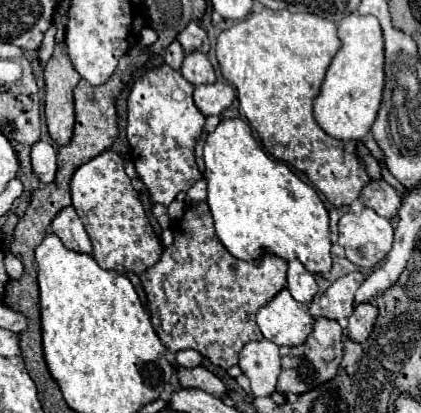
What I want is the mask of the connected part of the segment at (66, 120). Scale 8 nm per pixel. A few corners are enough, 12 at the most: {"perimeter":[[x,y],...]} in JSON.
{"perimeter":[[65,43],[45,65],[45,117],[61,147],[73,135],[79,83]]}

